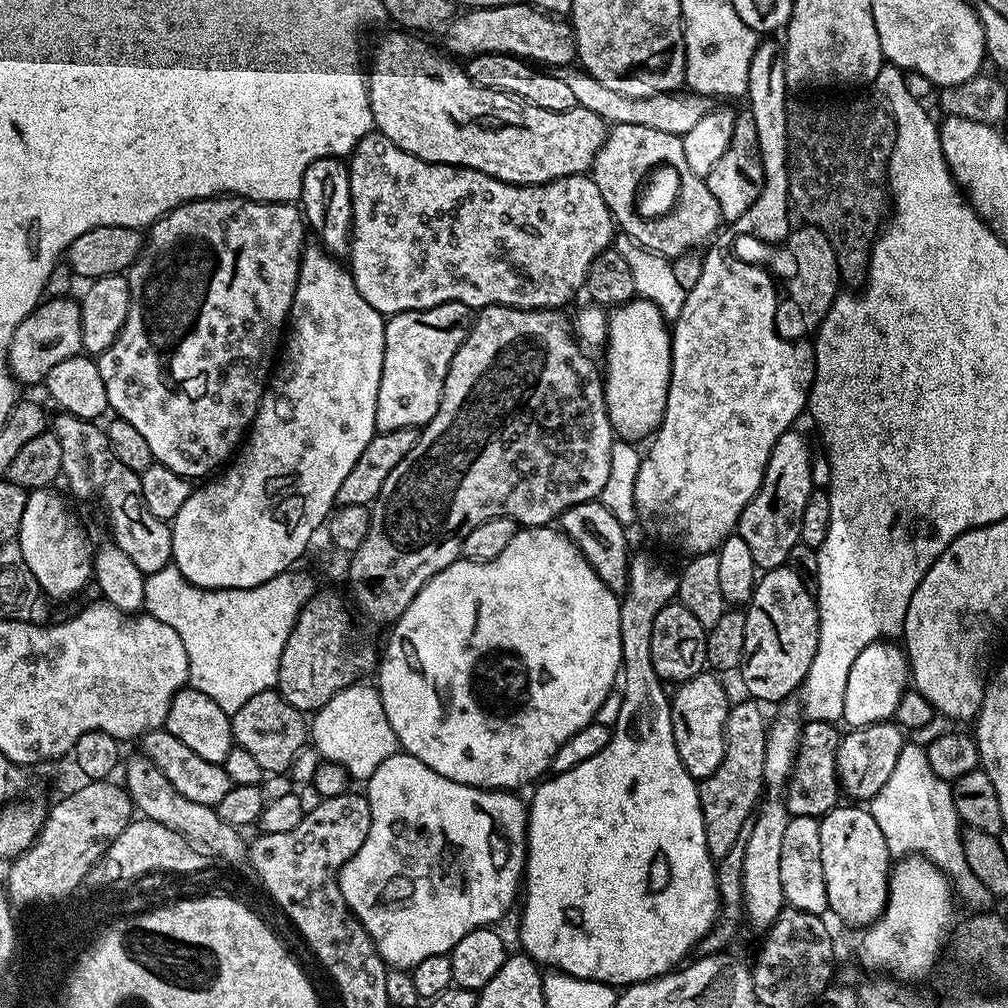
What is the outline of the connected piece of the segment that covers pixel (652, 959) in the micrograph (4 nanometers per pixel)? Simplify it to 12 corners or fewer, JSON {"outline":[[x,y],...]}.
{"outline":[[628,561],[624,701],[535,785],[520,944],[613,986],[722,912],[650,658],[679,575]]}

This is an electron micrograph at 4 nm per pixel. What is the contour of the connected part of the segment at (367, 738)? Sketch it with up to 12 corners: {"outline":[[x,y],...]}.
{"outline":[[365,682],[315,713],[321,761],[367,782],[398,751],[382,698]]}

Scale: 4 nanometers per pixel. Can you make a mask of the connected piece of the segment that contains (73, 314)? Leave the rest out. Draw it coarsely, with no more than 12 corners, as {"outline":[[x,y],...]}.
{"outline":[[53,296],[22,318],[8,347],[21,385],[81,352],[75,299]]}

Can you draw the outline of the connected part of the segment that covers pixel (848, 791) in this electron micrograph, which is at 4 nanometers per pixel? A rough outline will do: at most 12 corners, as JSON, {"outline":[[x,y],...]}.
{"outline":[[900,724],[852,728],[840,737],[843,795],[869,802],[906,743]]}

